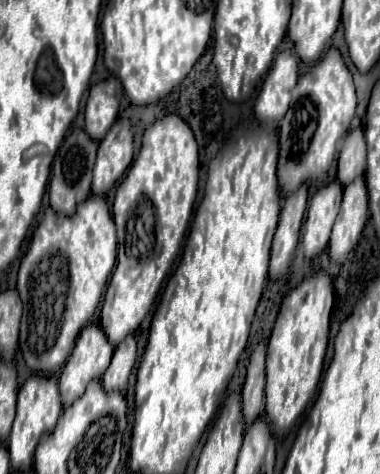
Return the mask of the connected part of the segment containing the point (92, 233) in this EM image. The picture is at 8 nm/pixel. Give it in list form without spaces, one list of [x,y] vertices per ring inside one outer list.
[[[91,194],[73,216],[47,210],[37,224],[17,272],[17,292],[23,300],[19,350],[33,372],[57,372],[73,350],[75,338],[95,314],[115,266],[115,224],[105,198]]]

